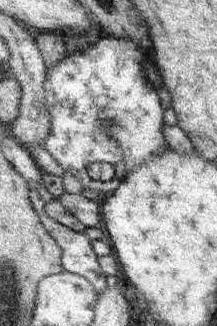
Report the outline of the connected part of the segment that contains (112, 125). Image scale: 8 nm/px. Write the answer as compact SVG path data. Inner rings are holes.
M106 37L84 51L64 56L46 75L45 110L51 123L51 130L43 140L48 153L70 175L78 178L84 189L96 191L99 198L108 198L127 180L128 174L146 158L166 152L163 102L156 92L156 85L147 79L144 61L149 55L134 40ZM92 162L108 162L115 170L115 176L108 182L92 180L88 168Z

